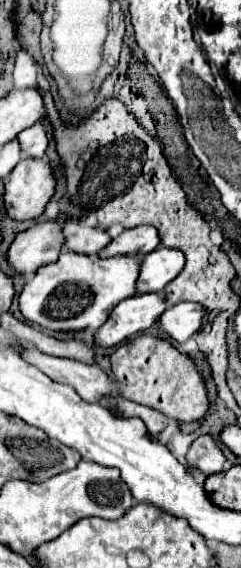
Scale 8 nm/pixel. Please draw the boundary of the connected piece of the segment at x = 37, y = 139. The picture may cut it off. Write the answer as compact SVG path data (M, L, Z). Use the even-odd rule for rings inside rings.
M35 124L23 132L19 132L17 142L21 146L23 158L41 158L47 148L47 136L41 124Z

